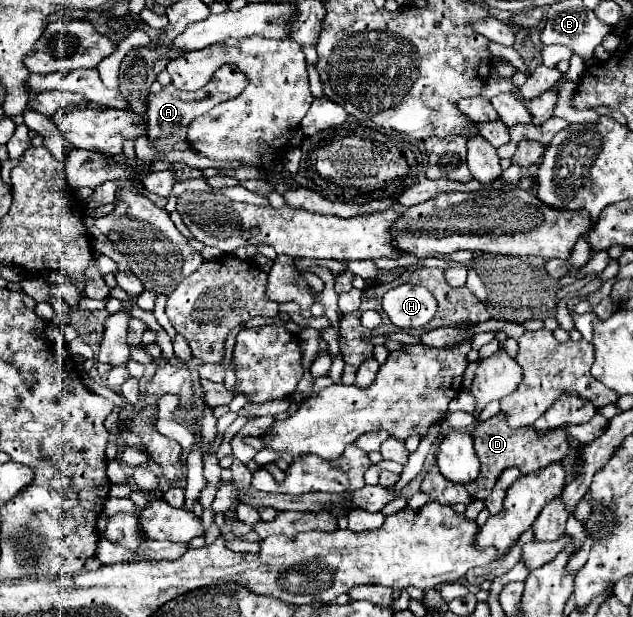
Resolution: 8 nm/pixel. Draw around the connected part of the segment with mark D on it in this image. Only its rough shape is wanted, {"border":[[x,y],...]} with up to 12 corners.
{"border":[[502,413],[474,425],[478,479],[464,485],[488,499],[508,467],[532,473],[570,453],[566,427],[538,435]]}

